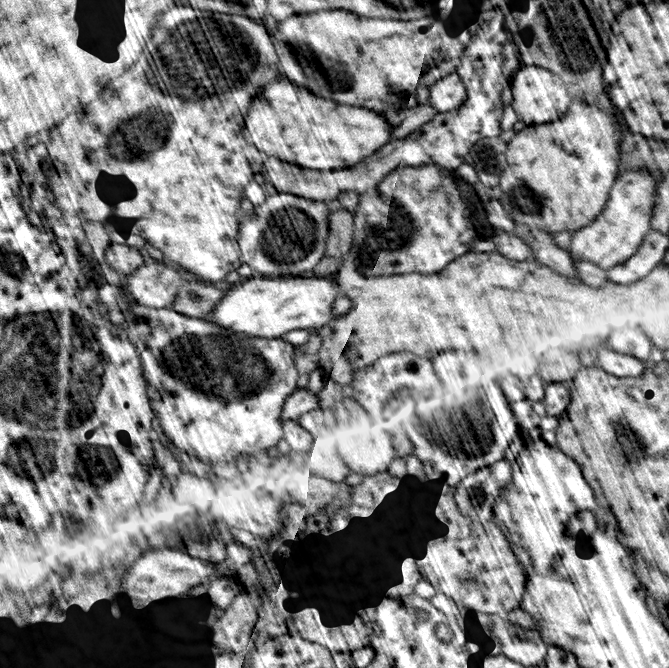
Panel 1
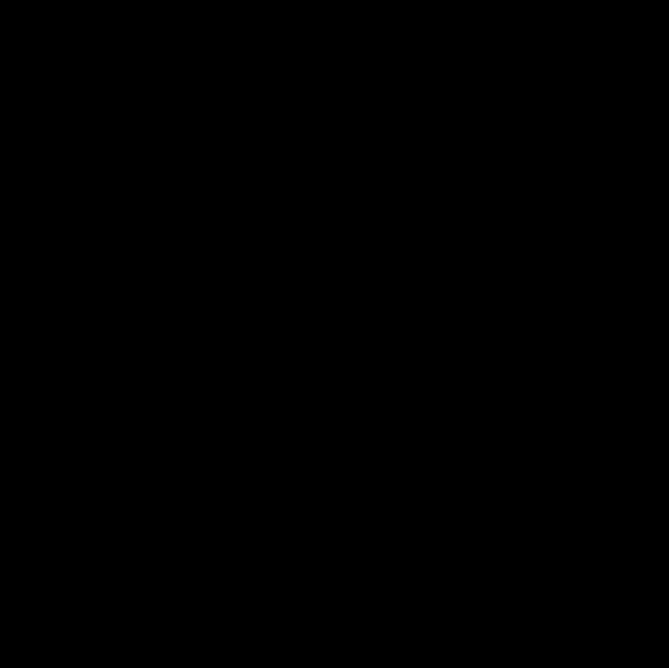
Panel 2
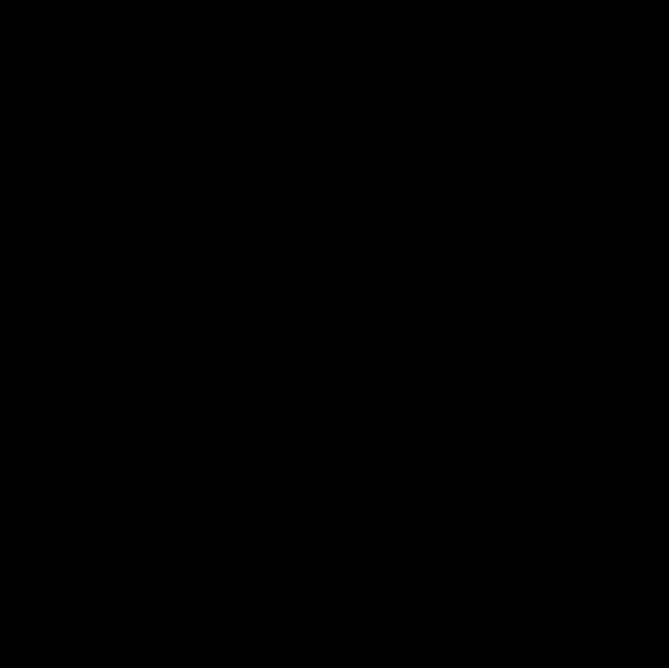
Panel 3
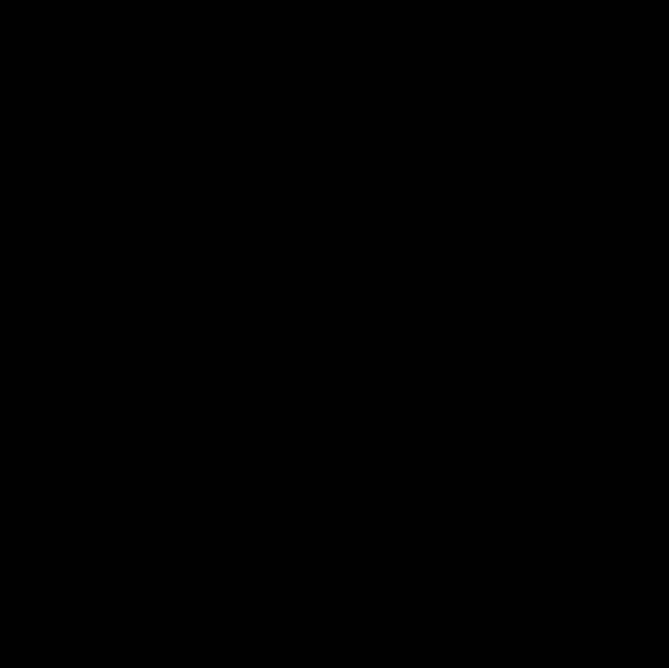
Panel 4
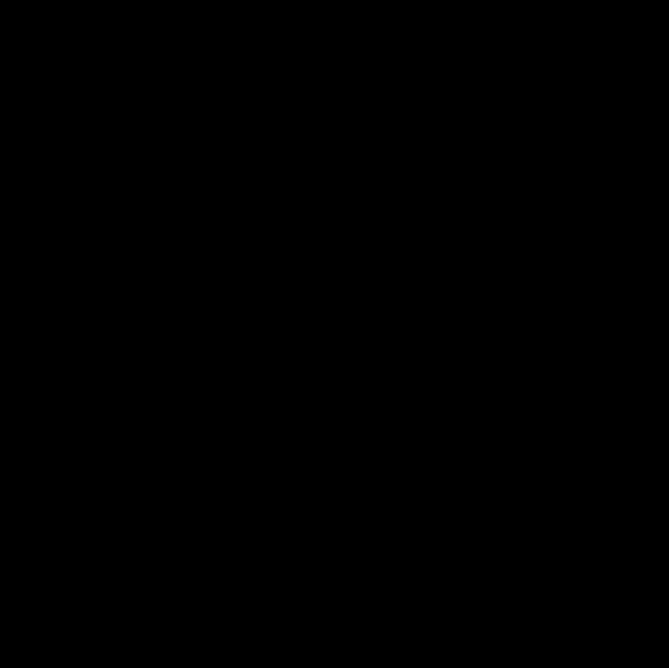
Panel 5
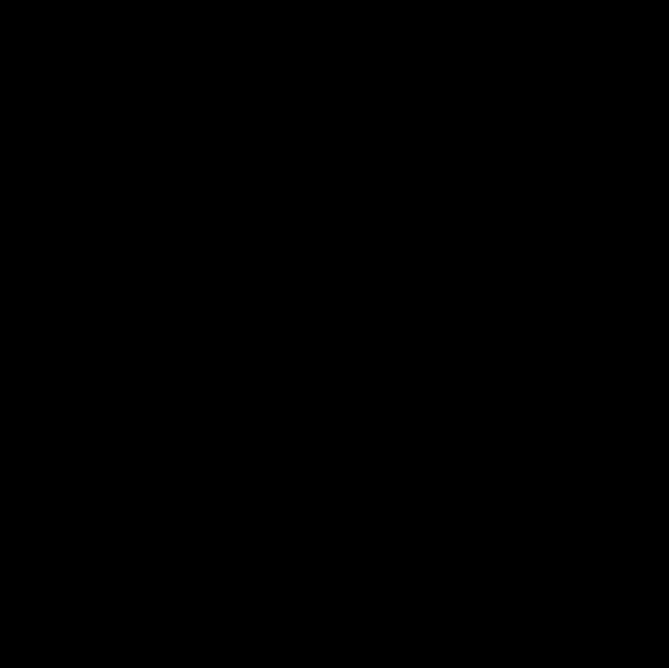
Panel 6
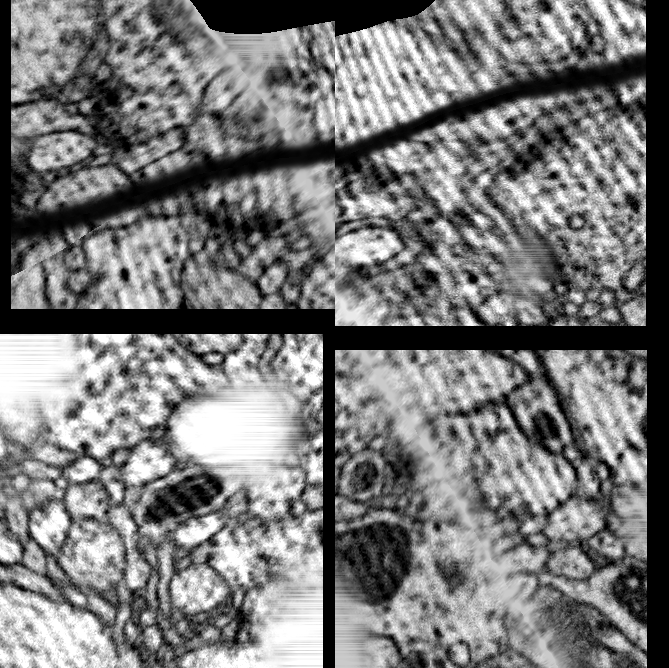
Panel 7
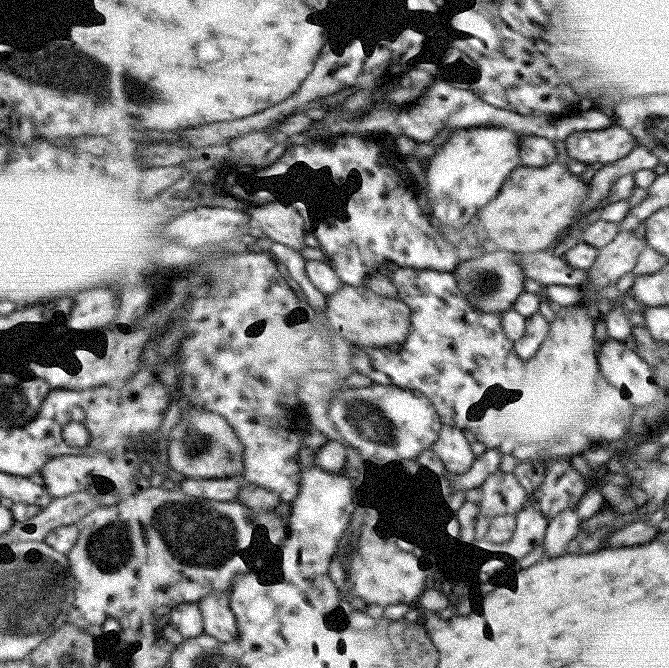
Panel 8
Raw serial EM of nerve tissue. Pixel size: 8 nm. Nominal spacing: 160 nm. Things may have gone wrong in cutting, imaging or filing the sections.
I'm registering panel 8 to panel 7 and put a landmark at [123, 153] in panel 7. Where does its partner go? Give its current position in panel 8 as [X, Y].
[537, 138]

